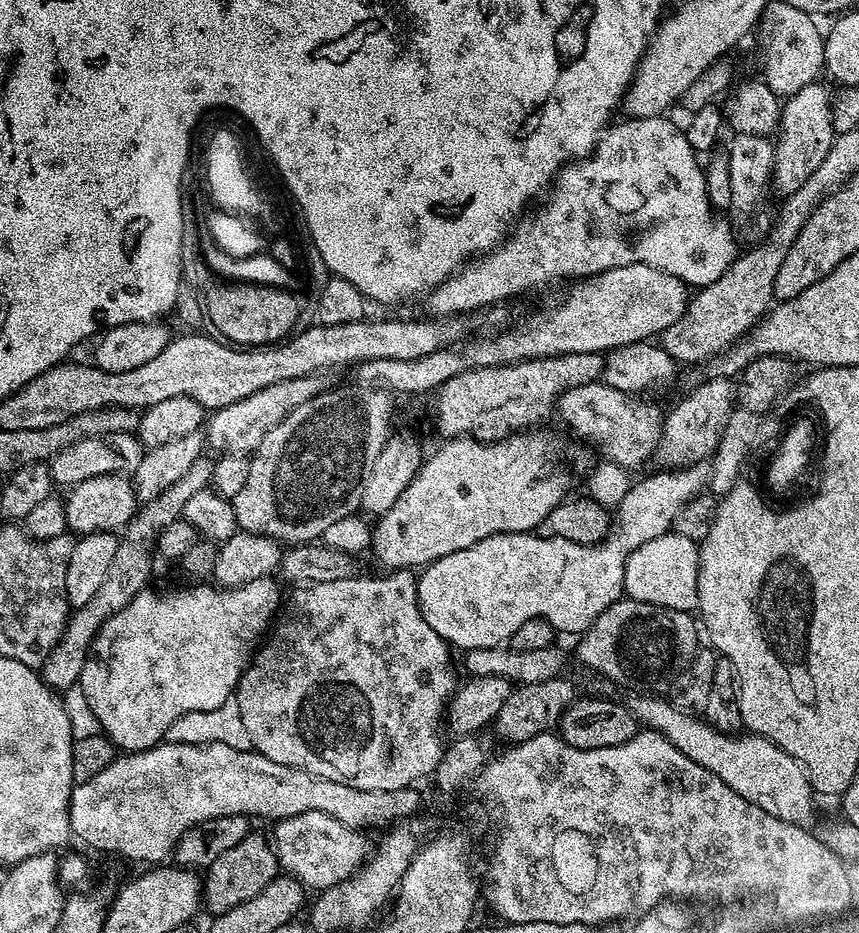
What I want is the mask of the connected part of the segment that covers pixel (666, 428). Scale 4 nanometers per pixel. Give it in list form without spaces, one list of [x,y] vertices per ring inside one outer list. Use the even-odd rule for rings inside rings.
[[[701,379],[700,385],[689,396],[684,396],[663,417],[658,456],[668,466],[687,466],[703,461],[716,451],[723,428],[734,409],[734,384],[731,379]]]

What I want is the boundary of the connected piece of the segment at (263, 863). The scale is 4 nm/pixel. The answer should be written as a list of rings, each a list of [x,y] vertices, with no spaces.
[[[250,834],[238,842],[226,854],[214,858],[214,862],[208,865],[202,876],[202,904],[205,909],[209,908],[212,914],[219,914],[238,906],[242,902],[250,902],[270,882],[276,879],[281,871],[280,863],[276,861],[276,849],[272,847],[269,837]]]

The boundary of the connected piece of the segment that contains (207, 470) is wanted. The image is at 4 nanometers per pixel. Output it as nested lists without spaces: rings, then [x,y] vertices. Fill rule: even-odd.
[[[201,456],[191,464],[178,482],[174,482],[174,485],[160,492],[154,499],[145,501],[137,509],[131,522],[123,529],[120,545],[118,550],[114,550],[114,558],[110,561],[110,567],[101,588],[96,591],[94,598],[90,598],[90,602],[86,602],[69,615],[63,638],[42,665],[42,677],[49,688],[67,690],[79,685],[80,675],[88,661],[88,650],[98,630],[115,612],[122,610],[137,594],[149,587],[148,579],[152,576],[156,540],[168,524],[172,524],[181,517],[188,499],[211,483],[212,470],[213,463],[210,460],[207,461],[207,457]]]

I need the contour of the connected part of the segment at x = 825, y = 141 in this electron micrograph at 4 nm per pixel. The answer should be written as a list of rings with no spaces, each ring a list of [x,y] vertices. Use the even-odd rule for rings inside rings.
[[[823,82],[804,85],[797,93],[783,101],[780,109],[780,126],[774,140],[776,149],[775,183],[780,183],[781,193],[787,194],[798,190],[818,166],[830,154],[830,146],[834,139],[832,126],[833,93]]]

